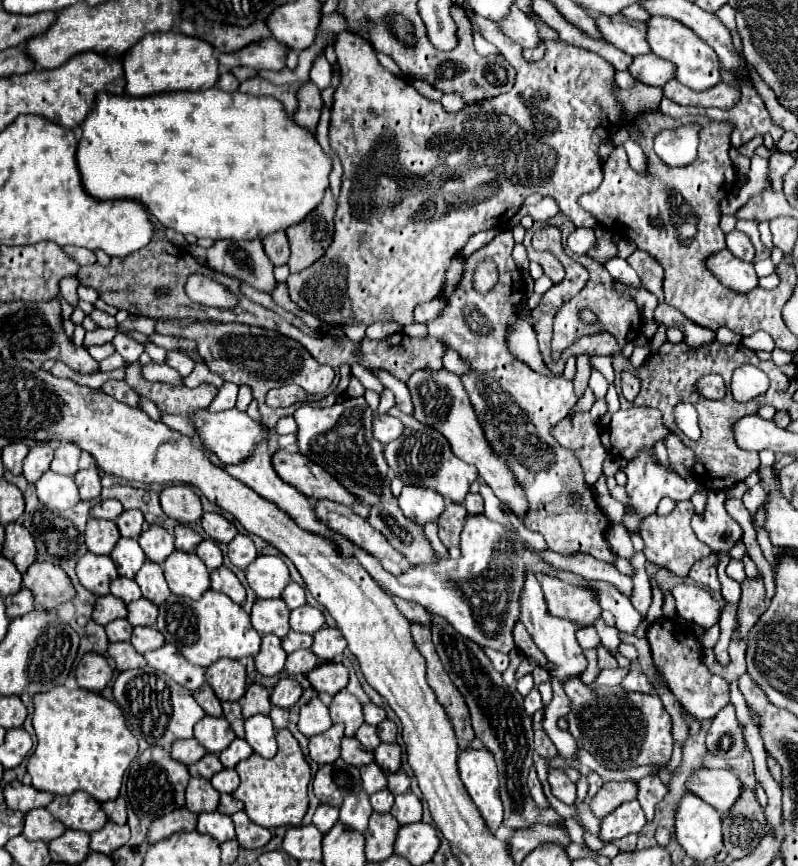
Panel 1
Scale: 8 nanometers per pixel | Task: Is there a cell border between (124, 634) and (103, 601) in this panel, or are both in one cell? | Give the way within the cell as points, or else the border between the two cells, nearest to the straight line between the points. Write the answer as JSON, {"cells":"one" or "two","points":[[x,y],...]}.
{"cells":"two","points":[[105,627],[106,624],[109,624],[114,620],[127,619]]}

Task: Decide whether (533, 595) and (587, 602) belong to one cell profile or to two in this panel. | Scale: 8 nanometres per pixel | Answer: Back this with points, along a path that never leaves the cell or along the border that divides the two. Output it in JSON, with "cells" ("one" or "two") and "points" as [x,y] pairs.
{"cells":"two","points":[[538,574],[539,581],[544,589],[548,610],[554,616],[572,619],[579,627]]}

